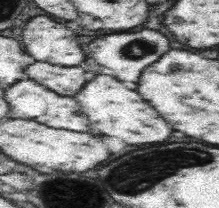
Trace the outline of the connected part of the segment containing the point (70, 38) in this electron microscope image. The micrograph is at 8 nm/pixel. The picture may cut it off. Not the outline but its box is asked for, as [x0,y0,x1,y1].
[24,17,84,67]

